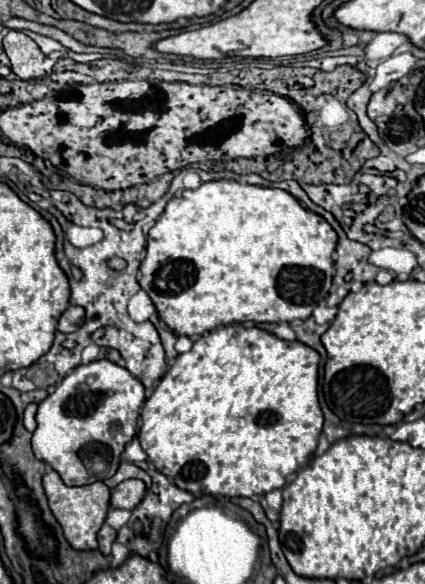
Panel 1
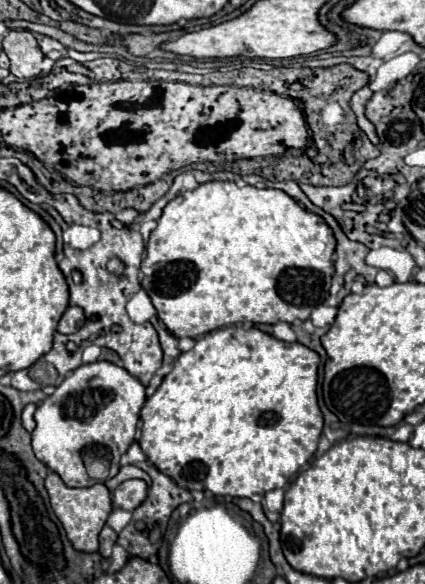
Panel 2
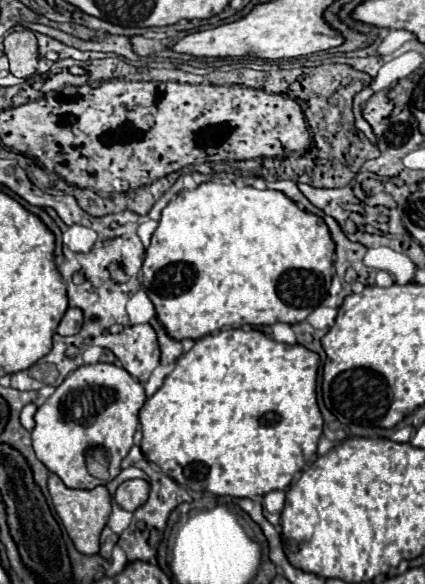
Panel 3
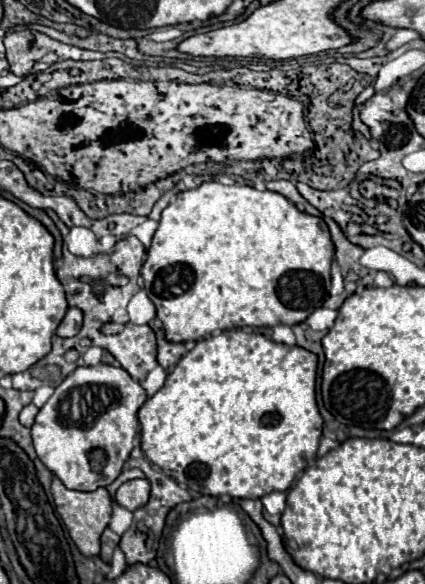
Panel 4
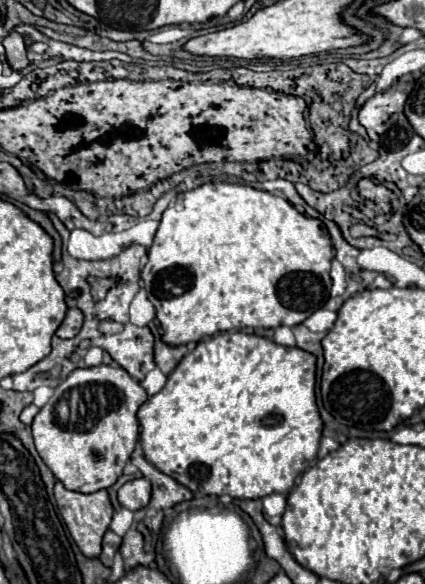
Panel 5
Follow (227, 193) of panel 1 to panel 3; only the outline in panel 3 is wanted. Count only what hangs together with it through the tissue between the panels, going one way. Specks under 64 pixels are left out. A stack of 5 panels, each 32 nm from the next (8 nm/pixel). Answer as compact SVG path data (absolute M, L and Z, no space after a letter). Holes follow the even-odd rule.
M204 182L194 190L184 190L178 194L176 200L172 200L164 210L162 218L158 222L156 232L152 234L150 248L146 250L146 258L142 264L142 286L148 292L148 298L156 306L156 316L164 324L168 336L172 340L198 340L202 336L208 336L222 328L238 328L238 326L272 326L276 322L296 324L310 316L314 308L318 308L330 290L332 280L332 256L334 256L334 242L330 236L330 230L326 222L310 212L300 210L288 196L276 190L256 190L254 186L236 186L236 184L222 184L222 182Z

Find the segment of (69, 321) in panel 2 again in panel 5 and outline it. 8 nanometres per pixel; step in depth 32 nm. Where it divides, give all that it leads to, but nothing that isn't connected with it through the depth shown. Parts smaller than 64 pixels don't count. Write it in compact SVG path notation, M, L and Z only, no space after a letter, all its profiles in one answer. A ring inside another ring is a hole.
M70 308L68 314L66 314L66 318L64 318L64 322L62 322L60 328L56 330L56 336L58 336L58 338L64 338L64 340L74 338L74 336L80 332L82 322L84 322L82 312L80 312L78 308Z

